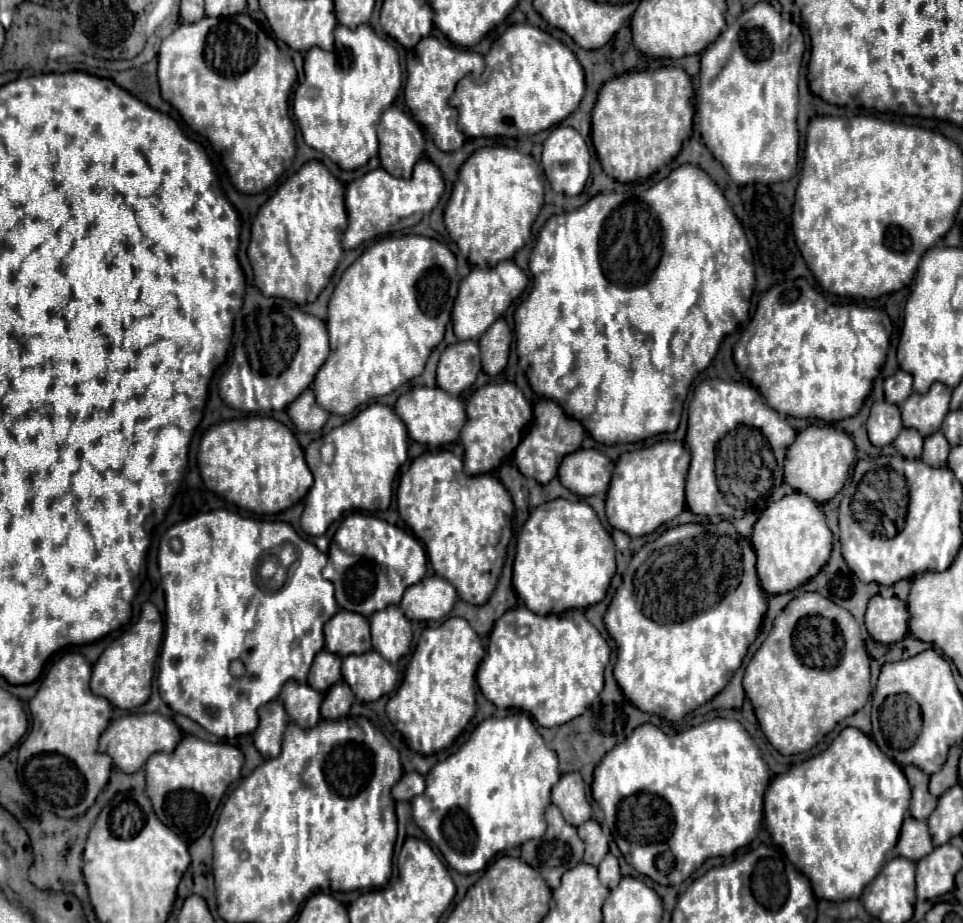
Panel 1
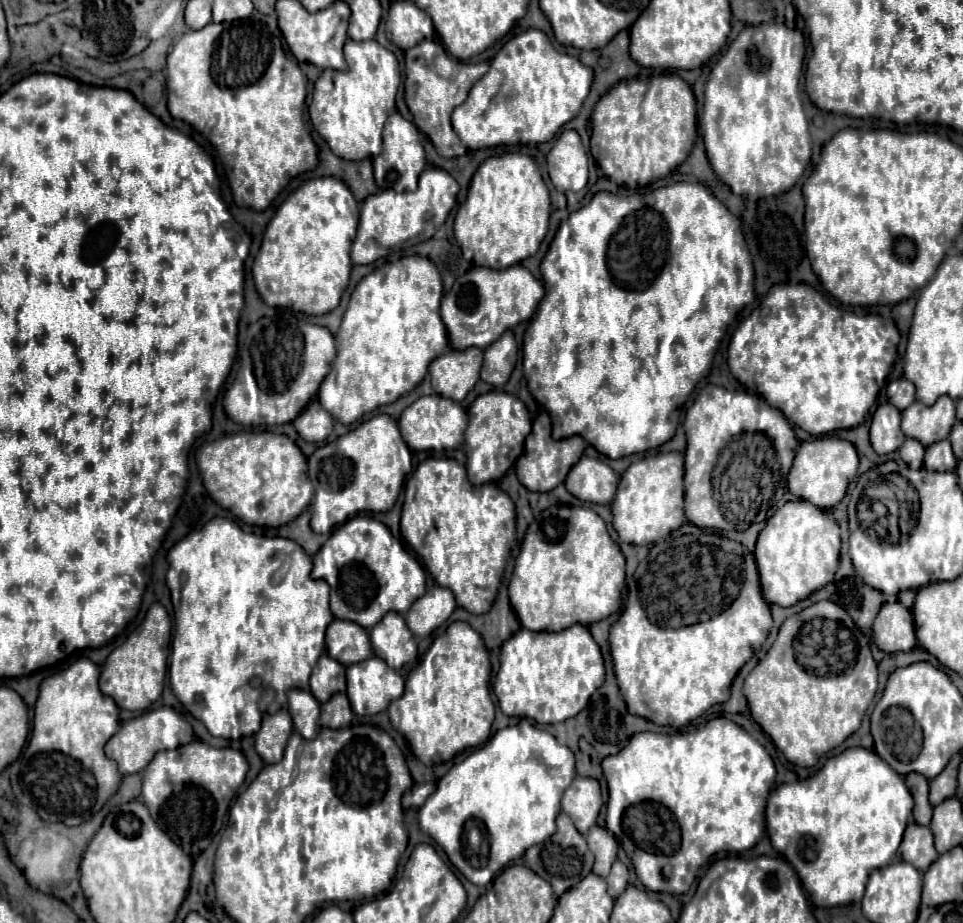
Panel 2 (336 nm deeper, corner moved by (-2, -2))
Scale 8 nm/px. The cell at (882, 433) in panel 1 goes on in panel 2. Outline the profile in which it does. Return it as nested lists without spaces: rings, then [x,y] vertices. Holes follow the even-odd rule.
[[[881,404],[871,420],[871,446],[877,454],[895,452],[905,434],[901,432],[901,412],[891,404]]]

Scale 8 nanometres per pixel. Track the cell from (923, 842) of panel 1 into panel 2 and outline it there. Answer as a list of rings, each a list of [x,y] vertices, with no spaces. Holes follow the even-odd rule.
[[[919,824],[907,826],[907,830],[903,834],[903,842],[899,846],[899,852],[905,862],[913,864],[921,872],[925,872],[939,856],[933,846],[931,830],[925,826],[919,826]]]

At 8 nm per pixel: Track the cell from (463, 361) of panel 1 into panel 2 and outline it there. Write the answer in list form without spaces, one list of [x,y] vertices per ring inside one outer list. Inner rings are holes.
[[[469,348],[461,352],[451,350],[447,354],[441,354],[429,366],[433,390],[443,398],[453,398],[455,402],[461,402],[477,384],[481,364],[481,348]]]

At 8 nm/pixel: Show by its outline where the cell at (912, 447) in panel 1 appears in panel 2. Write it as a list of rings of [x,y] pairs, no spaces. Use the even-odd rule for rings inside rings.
[[[907,438],[905,444],[899,448],[899,454],[901,454],[903,462],[905,462],[909,468],[917,470],[917,468],[923,466],[925,446],[921,446],[921,442],[917,442],[917,440],[913,440],[913,438]]]

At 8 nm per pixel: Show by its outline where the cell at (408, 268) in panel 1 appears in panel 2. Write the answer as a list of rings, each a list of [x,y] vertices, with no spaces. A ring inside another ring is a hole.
[[[421,256],[387,262],[357,284],[335,336],[337,358],[319,388],[319,402],[335,420],[353,424],[423,380],[431,360],[447,346],[447,330],[439,316],[441,296],[439,272],[429,258]]]

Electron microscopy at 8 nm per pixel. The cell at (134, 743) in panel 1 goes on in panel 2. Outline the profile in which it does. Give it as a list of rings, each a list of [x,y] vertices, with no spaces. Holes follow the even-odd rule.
[[[163,706],[157,710],[145,712],[133,720],[123,721],[117,734],[105,744],[105,754],[111,760],[115,760],[119,766],[147,766],[159,750],[173,750],[191,740],[193,740],[191,724],[173,708]]]

